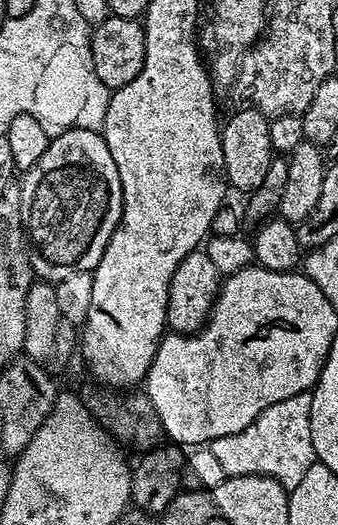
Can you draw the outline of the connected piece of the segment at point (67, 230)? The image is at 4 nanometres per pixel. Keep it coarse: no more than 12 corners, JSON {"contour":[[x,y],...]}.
{"contour":[[77,127],[23,172],[33,272],[95,271],[122,217],[103,134]]}

